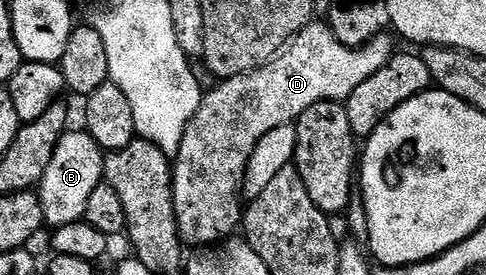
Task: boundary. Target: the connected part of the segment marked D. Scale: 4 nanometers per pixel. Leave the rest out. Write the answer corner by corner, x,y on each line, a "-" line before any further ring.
312,21
296,38
288,42
274,58
270,58
264,66
259,66
249,74
222,79
210,91
204,93
199,102
193,120
185,128
185,136
181,136
179,150
173,156
171,171
171,191
175,201
175,220
179,229
179,237
191,248
210,248
240,229
243,220
244,203
241,201
243,177
251,159
251,153
273,132
273,128
290,126
298,122
305,108
313,108
318,102
346,103
353,88
357,88
369,76
375,75
397,52
396,39
384,32
369,40
363,46
346,46
337,40
331,27
322,21

